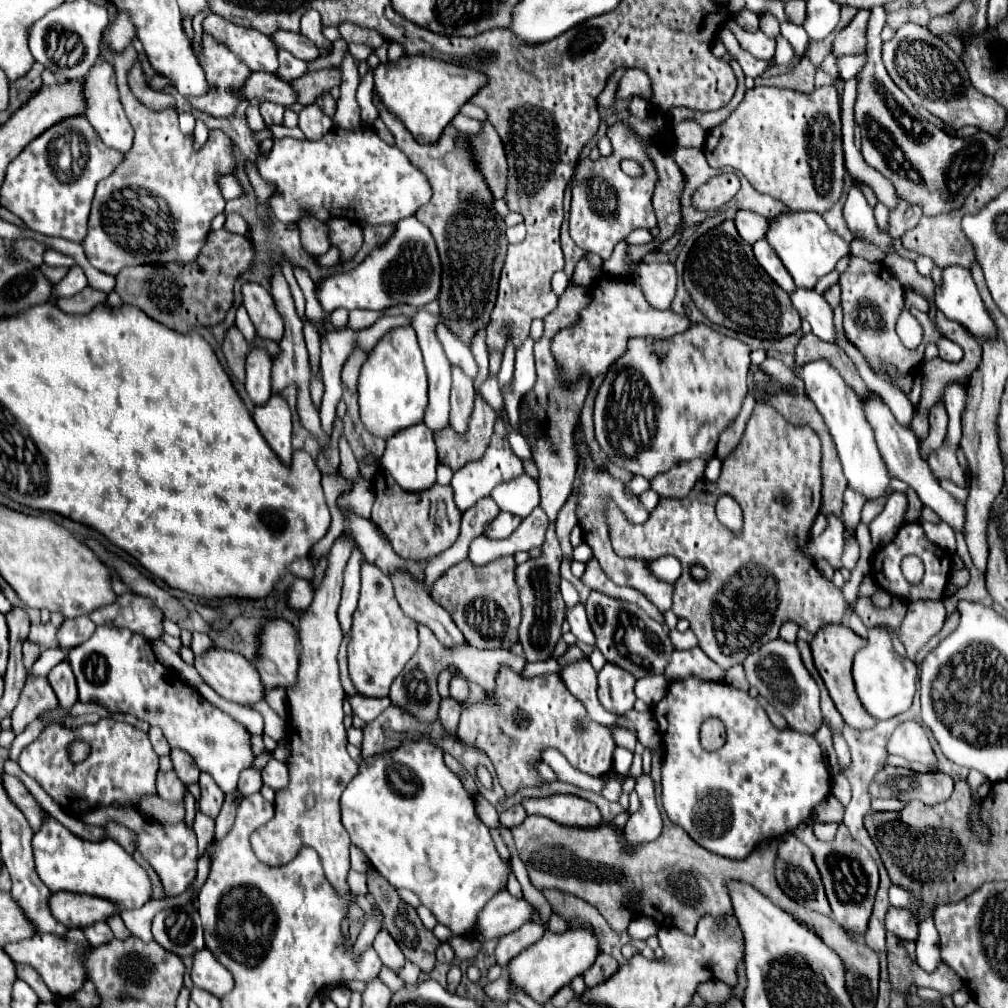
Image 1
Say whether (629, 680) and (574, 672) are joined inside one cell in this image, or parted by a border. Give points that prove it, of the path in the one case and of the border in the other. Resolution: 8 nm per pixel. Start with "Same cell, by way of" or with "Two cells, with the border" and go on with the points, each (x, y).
Two cells, with the border (598, 672), (597, 691), (599, 701), (607, 711), (610, 711), (611, 713), (617, 714), (619, 716)

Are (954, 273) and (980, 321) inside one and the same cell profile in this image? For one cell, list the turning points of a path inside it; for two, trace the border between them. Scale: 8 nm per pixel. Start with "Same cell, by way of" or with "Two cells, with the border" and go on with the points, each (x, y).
Same cell, by way of (968, 296)

